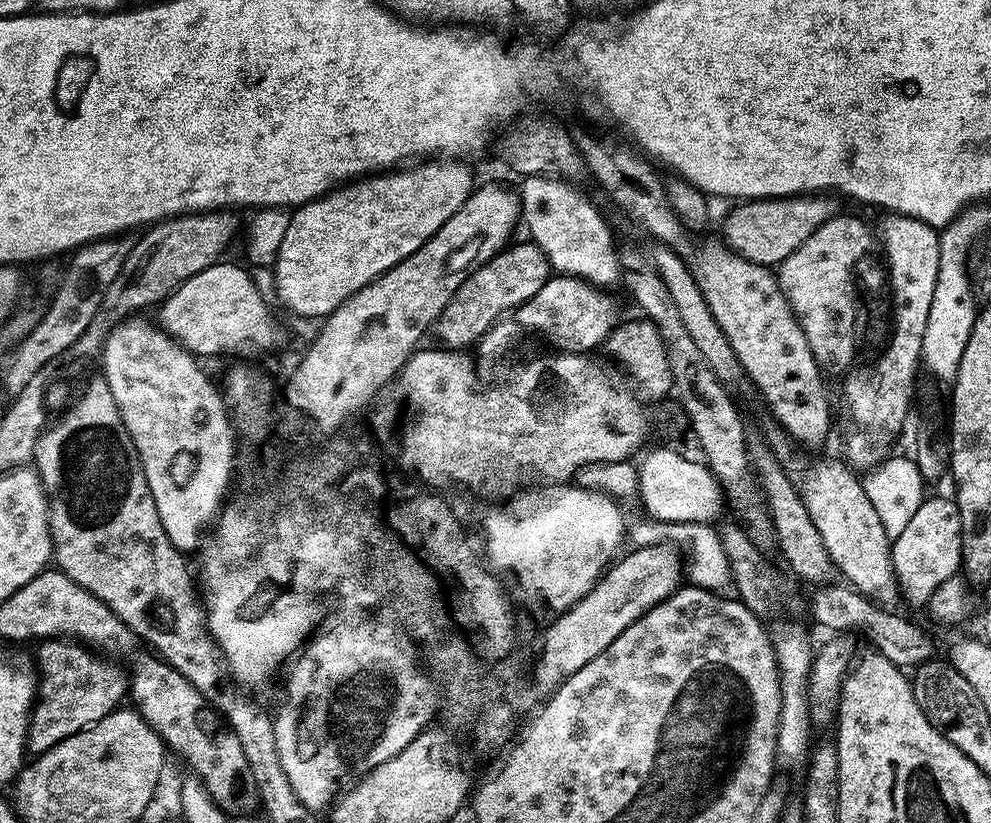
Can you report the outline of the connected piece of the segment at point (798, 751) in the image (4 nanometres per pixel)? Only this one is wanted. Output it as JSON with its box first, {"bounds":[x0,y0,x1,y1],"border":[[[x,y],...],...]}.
{"bounds":[771,621,814,769],"border":[[[778,621],[771,625],[772,649],[776,652],[776,669],[780,672],[780,721],[776,731],[776,762],[781,769],[805,767],[810,755],[808,720],[810,721],[810,697],[808,686],[812,675],[814,651],[808,641],[808,632],[794,621]]]}

